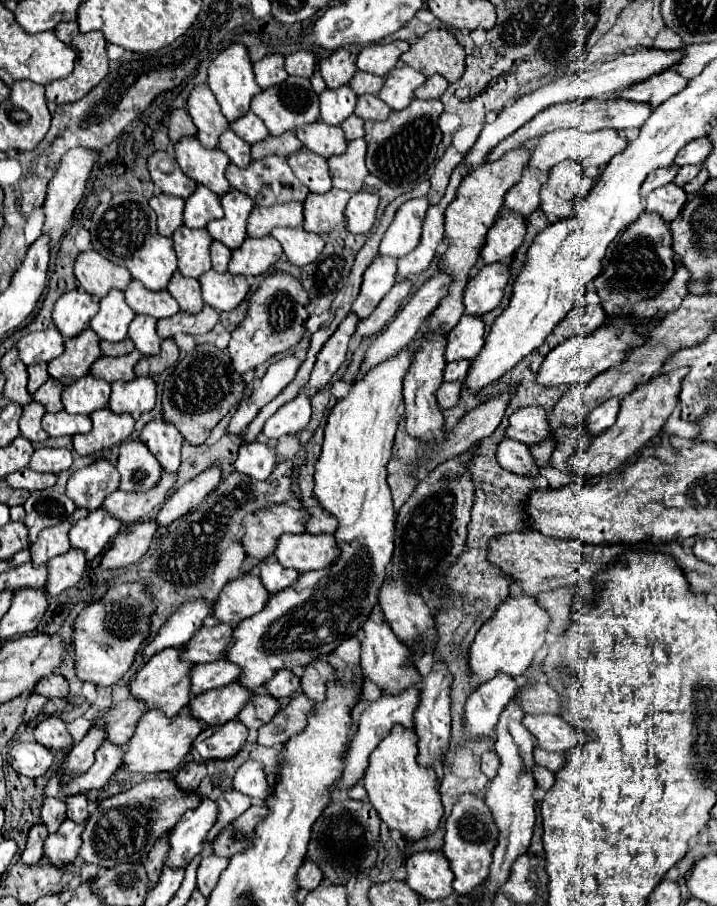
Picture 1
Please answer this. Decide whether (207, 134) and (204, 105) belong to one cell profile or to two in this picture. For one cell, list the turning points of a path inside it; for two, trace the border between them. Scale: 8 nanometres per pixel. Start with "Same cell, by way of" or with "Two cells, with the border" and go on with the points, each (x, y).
Same cell, by way of (200, 119)

